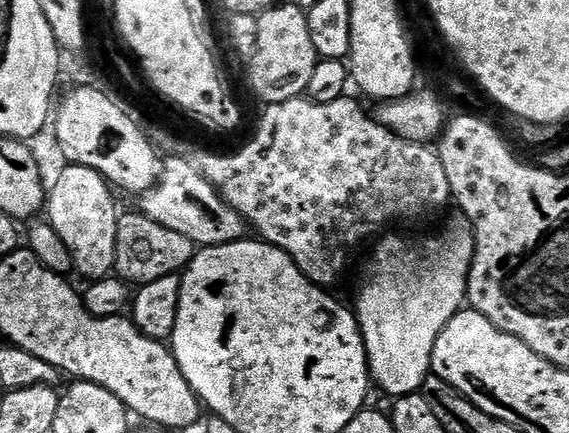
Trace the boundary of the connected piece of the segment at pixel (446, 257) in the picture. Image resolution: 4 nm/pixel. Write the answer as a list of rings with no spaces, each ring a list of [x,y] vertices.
[[[458,221],[449,223],[440,234],[431,234],[420,242],[380,237],[379,247],[375,250],[375,266],[368,268],[368,278],[360,284],[359,295],[353,301],[372,383],[394,399],[422,391],[423,382],[431,374],[437,336],[467,302],[467,277],[475,255],[475,232],[466,221]]]

